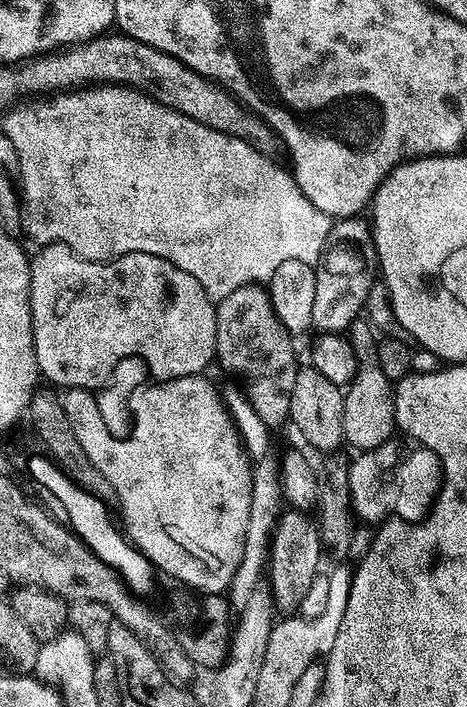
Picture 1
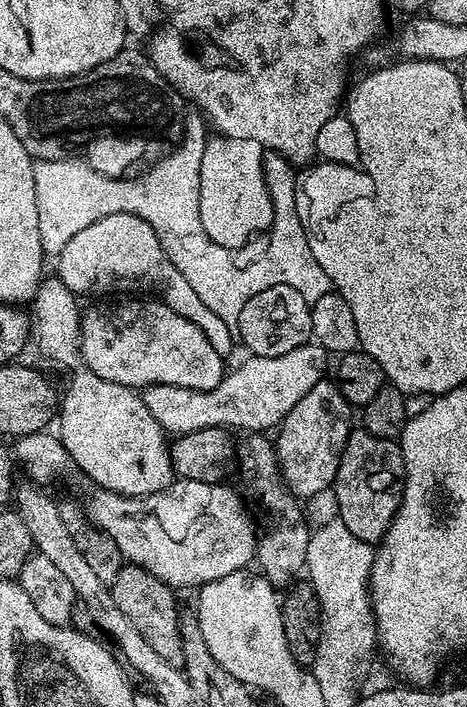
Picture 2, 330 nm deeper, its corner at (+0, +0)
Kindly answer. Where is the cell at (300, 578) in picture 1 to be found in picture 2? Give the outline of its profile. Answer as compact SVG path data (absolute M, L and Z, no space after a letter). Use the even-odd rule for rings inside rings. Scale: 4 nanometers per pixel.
M325 378L295 404L290 414L286 414L275 433L274 447L280 479L293 496L316 496L335 485L342 450L354 427L352 412L353 405L344 397L335 379Z

